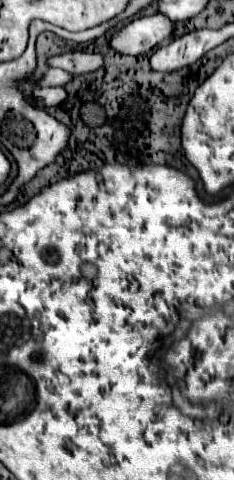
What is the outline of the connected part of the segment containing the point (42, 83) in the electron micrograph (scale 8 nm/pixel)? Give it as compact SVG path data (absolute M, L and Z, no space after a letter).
M47 69L47 73L37 81L37 85L39 87L53 87L53 85L63 85L71 79L73 79L73 75L63 69Z

